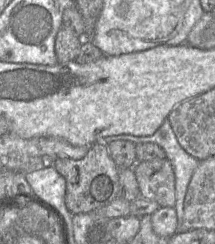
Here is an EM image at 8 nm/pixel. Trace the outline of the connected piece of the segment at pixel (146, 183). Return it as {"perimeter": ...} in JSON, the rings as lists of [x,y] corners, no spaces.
{"perimeter":[[[167,158],[137,162],[133,170],[141,197],[161,207],[175,206],[175,174]]]}

